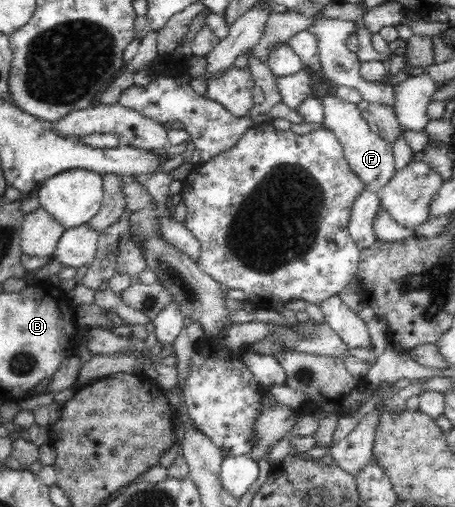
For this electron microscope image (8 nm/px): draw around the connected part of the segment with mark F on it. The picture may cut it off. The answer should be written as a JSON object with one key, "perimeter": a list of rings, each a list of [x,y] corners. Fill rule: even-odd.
{"perimeter":[[[327,94],[320,99],[322,99],[322,106],[324,106],[323,127],[334,132],[338,138],[352,173],[357,175],[365,187],[375,190],[382,189],[395,174],[392,147],[381,136],[370,130],[367,122],[360,117],[361,111],[356,108],[356,105],[340,99],[338,96]]]}

